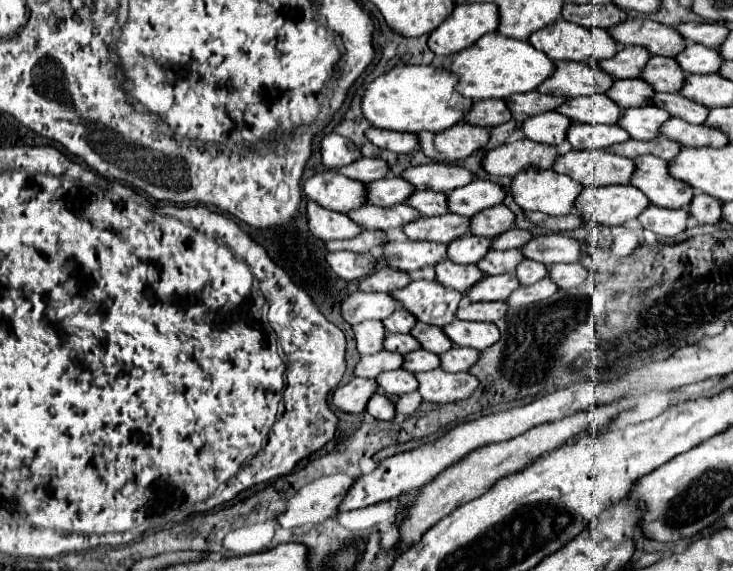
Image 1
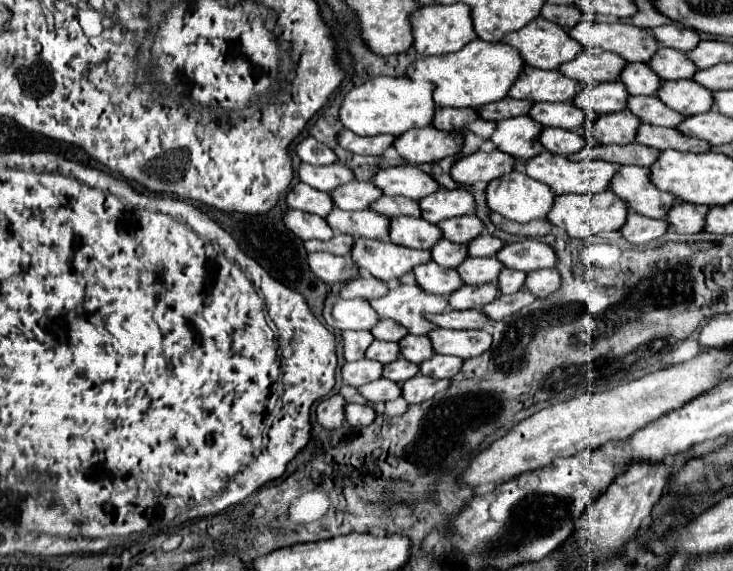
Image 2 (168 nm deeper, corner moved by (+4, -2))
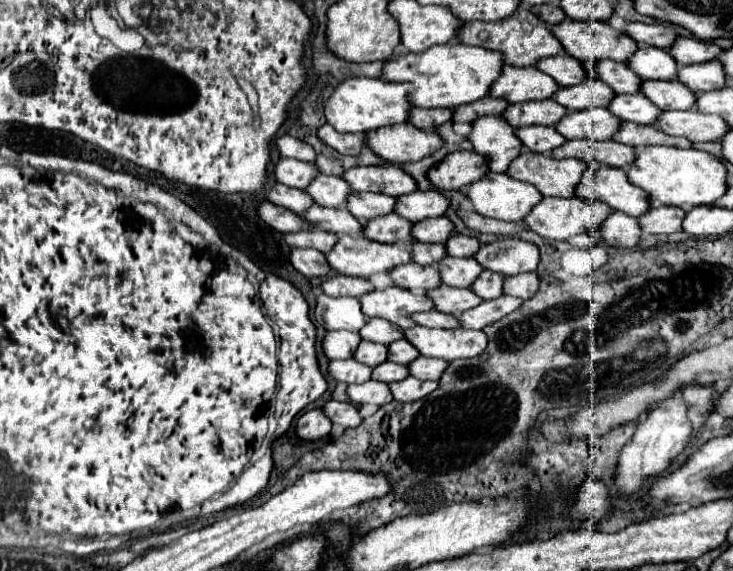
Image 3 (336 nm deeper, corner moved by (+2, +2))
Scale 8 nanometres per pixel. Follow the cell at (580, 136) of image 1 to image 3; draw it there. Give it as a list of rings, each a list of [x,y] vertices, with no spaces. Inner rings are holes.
[[[520,127],[516,129],[518,139],[536,153],[550,153],[562,143],[566,143],[566,137],[560,135],[554,127]]]

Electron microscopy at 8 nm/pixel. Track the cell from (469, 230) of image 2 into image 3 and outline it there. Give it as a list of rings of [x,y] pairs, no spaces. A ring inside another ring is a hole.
[[[434,217],[414,223],[412,235],[416,241],[424,243],[446,243],[450,239],[450,233],[454,233],[454,223],[448,217]]]

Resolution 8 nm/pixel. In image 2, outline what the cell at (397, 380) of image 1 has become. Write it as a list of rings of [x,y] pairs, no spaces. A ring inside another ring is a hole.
[[[376,379],[364,387],[358,387],[358,393],[370,403],[386,403],[400,397],[400,385],[390,379]]]

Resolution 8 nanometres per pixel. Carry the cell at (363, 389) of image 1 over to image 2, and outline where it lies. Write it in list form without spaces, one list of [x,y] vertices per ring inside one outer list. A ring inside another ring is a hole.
[[[332,395],[328,399],[324,399],[318,407],[316,407],[316,421],[324,427],[324,429],[338,429],[344,421],[344,399],[342,395]]]

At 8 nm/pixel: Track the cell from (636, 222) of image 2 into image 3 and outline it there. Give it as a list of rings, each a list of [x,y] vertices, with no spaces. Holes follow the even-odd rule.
[[[614,211],[600,227],[598,233],[610,247],[632,249],[638,245],[642,237],[642,229],[638,227],[638,219],[630,215],[622,215],[622,211]]]

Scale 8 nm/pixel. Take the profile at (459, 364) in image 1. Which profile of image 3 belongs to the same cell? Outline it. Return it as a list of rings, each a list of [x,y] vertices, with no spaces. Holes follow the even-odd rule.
[[[418,357],[414,359],[408,369],[410,369],[410,375],[414,375],[416,379],[434,379],[438,381],[442,377],[442,371],[446,371],[450,363],[444,361],[444,359],[430,359],[430,357]]]

